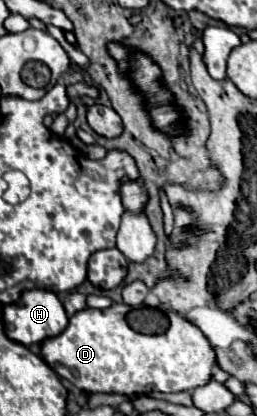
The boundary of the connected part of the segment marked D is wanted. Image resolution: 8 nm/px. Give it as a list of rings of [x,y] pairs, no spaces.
[[[113,303],[107,309],[87,307],[77,311],[63,333],[41,343],[41,357],[59,377],[85,393],[175,393],[193,391],[195,387],[209,383],[215,353],[199,327],[175,311],[165,311],[169,317],[165,333],[145,335],[129,327],[129,311],[131,307],[125,303]]]

